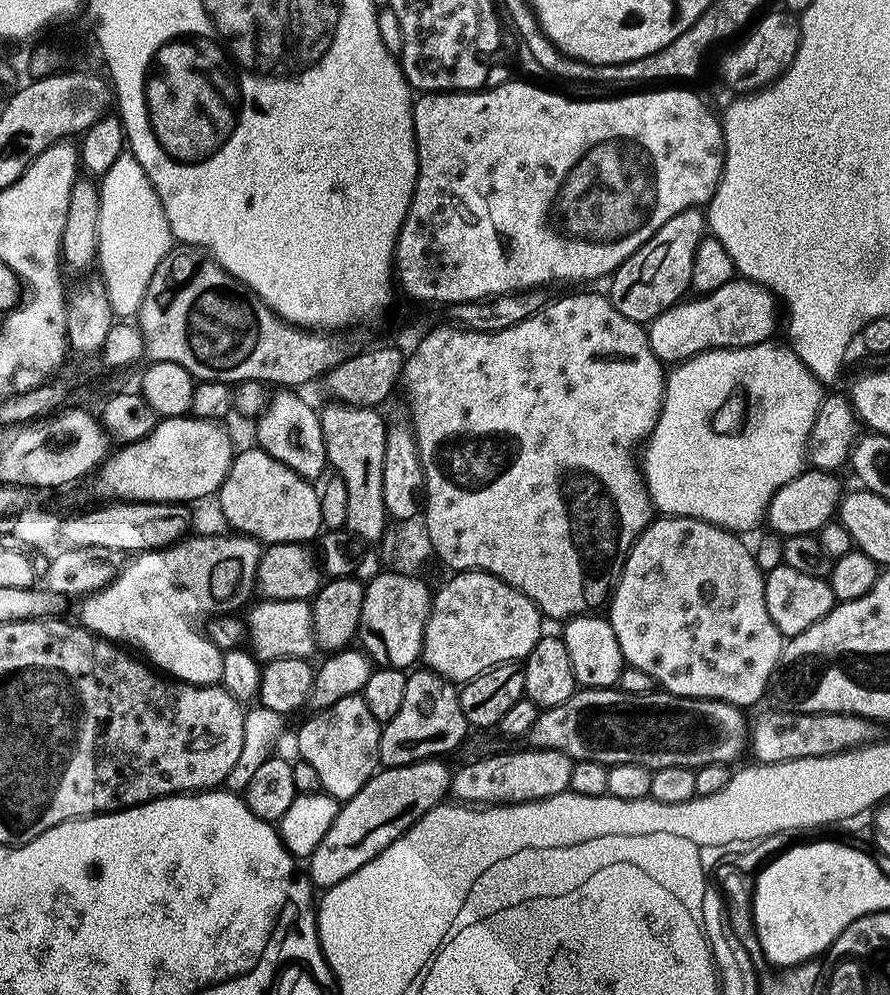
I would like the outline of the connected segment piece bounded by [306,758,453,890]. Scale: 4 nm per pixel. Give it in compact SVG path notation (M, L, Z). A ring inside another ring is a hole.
M433 758L419 760L417 764L407 764L397 768L381 767L376 775L371 776L366 782L366 786L362 786L362 790L358 790L358 794L354 794L354 798L343 801L340 804L339 814L334 818L334 826L330 826L326 838L322 838L322 842L318 842L318 846L312 851L311 856L307 857L306 875L313 885L317 889L327 890L333 888L338 882L342 882L342 878L350 878L350 874L354 874L362 866L366 866L366 862L370 862L378 853L386 850L386 846L393 844L417 820L422 819L431 808L435 808L437 804L441 803L449 795L453 774L453 769L447 768L444 763L443 759Z

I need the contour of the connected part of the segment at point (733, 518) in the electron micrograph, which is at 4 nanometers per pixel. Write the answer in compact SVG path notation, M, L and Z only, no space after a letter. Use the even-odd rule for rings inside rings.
M765 342L749 348L713 348L710 352L699 352L692 359L675 365L667 373L660 417L642 448L642 475L653 509L666 516L689 516L695 520L705 520L708 524L716 524L729 532L745 534L744 532L750 531L751 528L758 527L760 522L762 524L775 492L805 470L808 439L812 433L814 418L818 414L818 406L826 392L815 374L800 361L798 354L793 352L787 343L776 343Z

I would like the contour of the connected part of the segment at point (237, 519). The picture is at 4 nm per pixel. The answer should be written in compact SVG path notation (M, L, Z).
M259 446L235 453L218 495L222 511L228 517L228 528L257 542L303 545L321 535L323 520L317 485L276 461Z

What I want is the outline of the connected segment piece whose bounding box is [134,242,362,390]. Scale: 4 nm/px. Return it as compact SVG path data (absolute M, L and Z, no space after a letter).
M173 243L172 248L162 258L162 262L158 262L158 266L154 270L154 274L150 278L150 282L144 291L144 297L141 300L141 306L134 316L135 323L138 325L141 338L144 340L144 353L151 363L158 362L178 362L178 366L185 368L192 379L199 382L209 380L210 382L222 382L229 386L246 382L247 380L258 380L265 386L279 386L281 389L299 389L299 384L308 384L311 380L319 381L325 373L334 370L336 366L341 366L342 362L347 359L354 358L362 351L362 344L356 338L356 332L352 330L309 330L307 328L297 328L295 324L287 324L280 315L274 310L270 310L270 306L266 306L266 302L262 302L254 295L254 293L241 284L240 281L233 278L216 260L202 248L196 248L192 244Z

